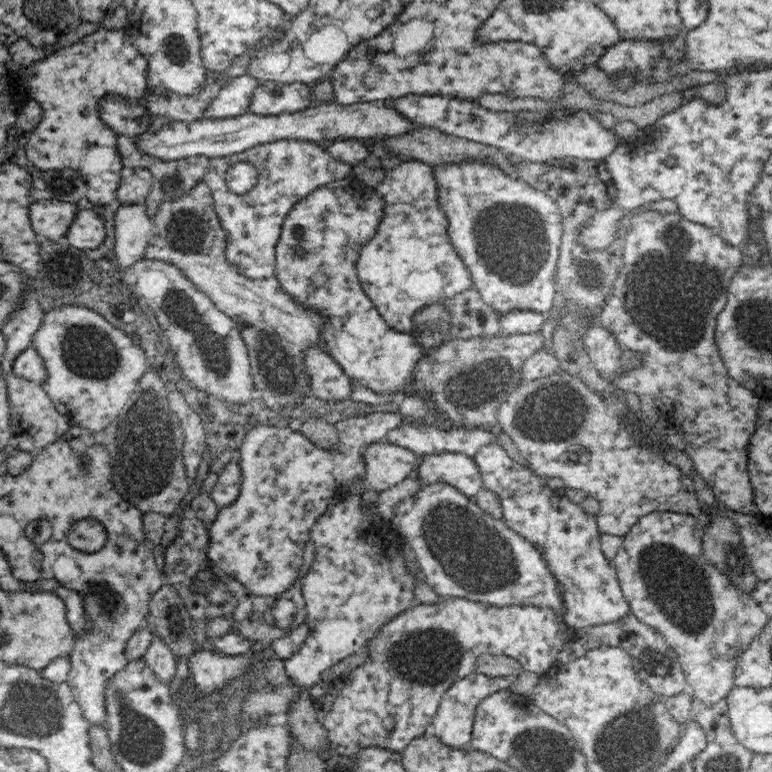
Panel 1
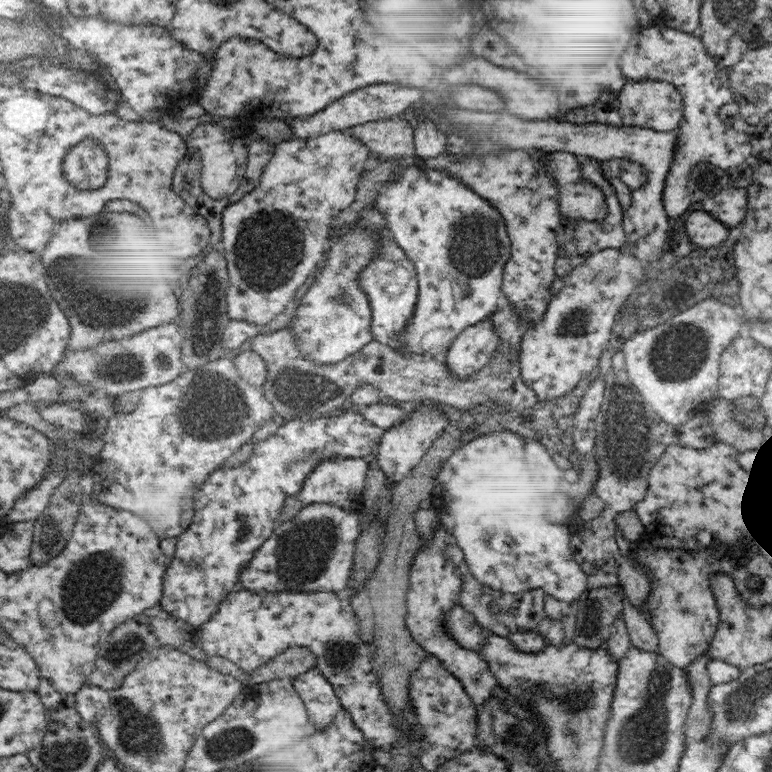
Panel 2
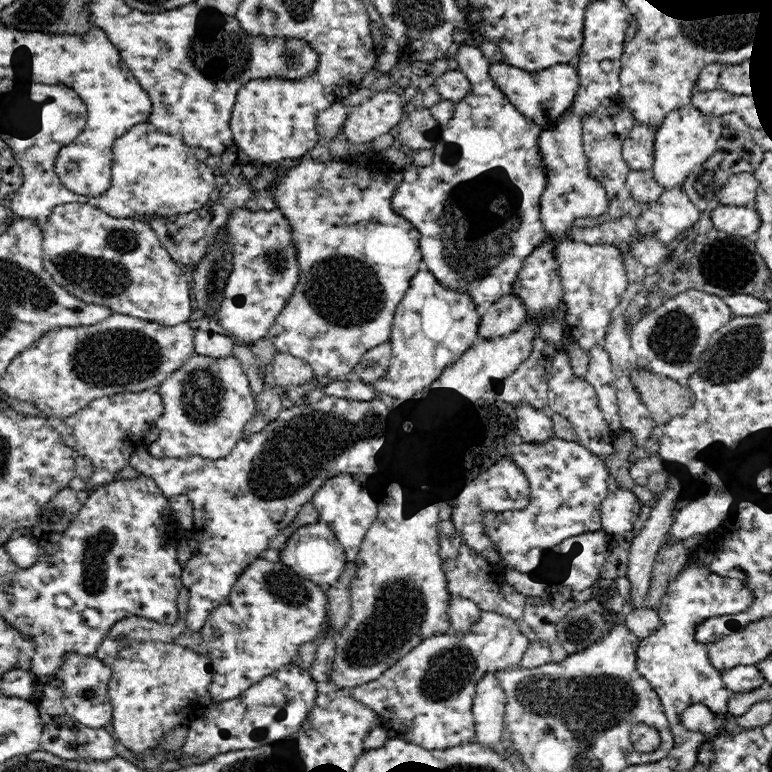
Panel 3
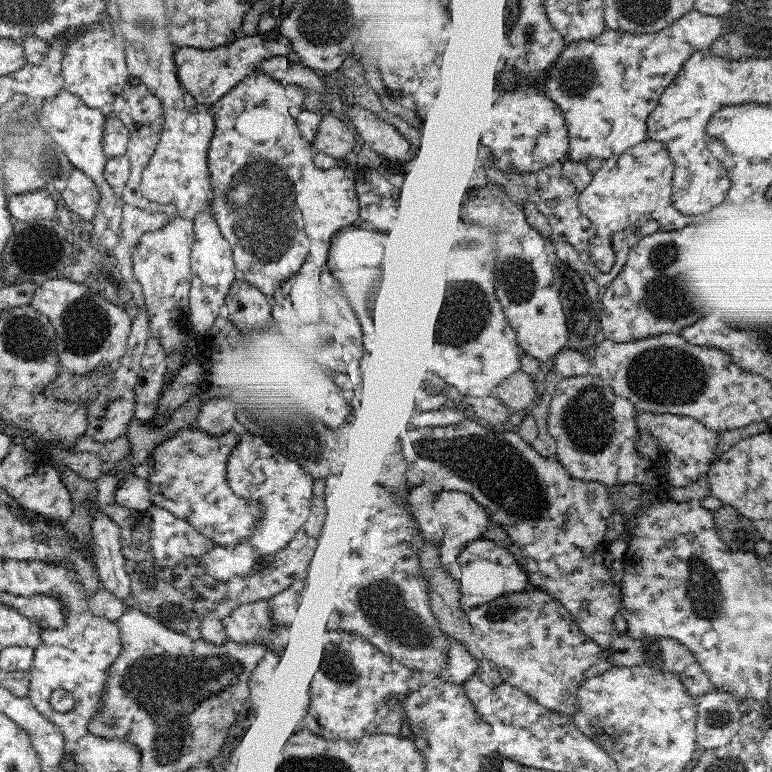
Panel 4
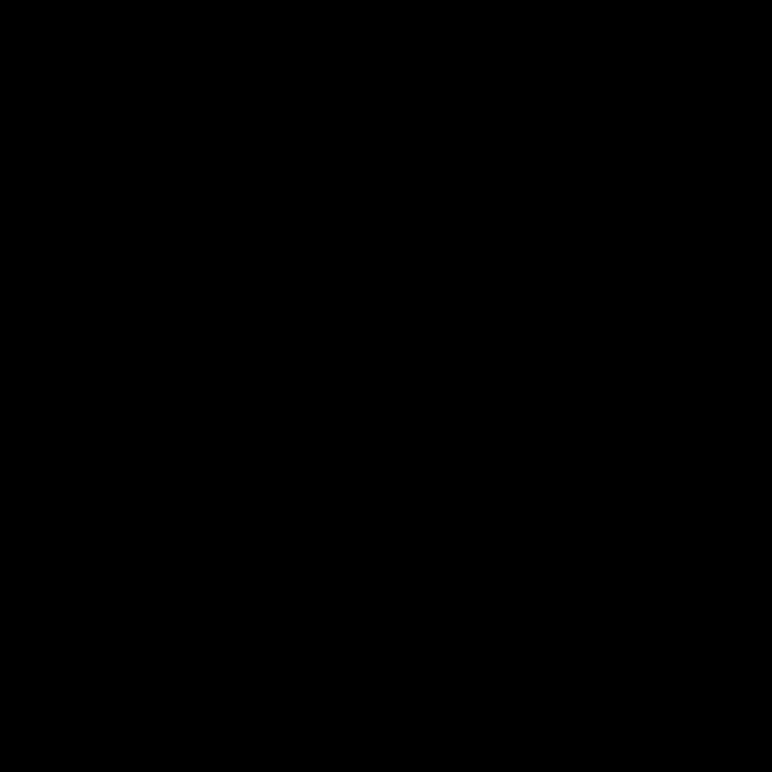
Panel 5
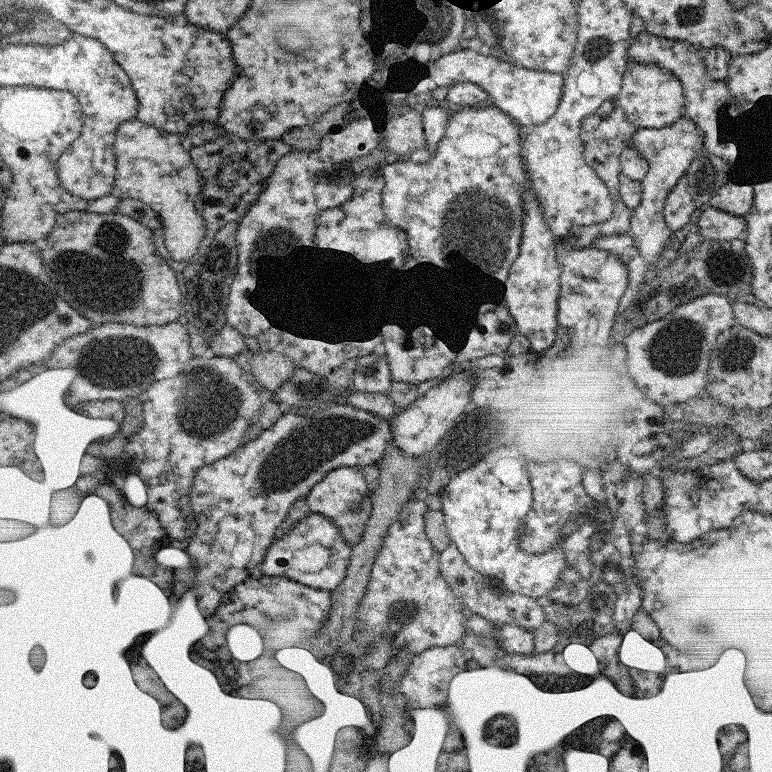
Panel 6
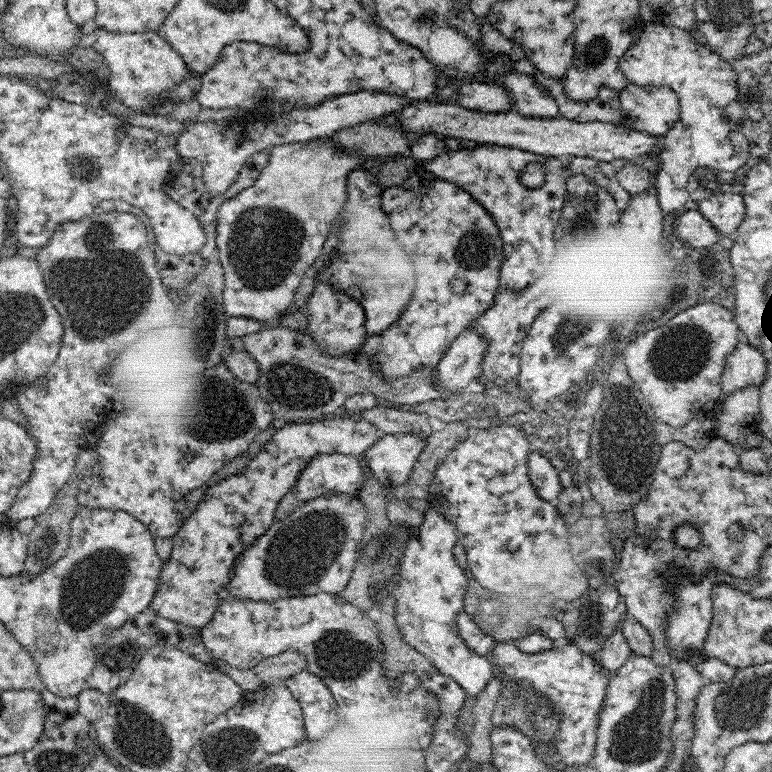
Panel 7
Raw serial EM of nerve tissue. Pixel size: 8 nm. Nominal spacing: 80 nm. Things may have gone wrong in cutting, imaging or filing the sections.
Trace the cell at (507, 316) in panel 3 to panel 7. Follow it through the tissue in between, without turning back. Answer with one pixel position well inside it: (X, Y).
(461, 365)

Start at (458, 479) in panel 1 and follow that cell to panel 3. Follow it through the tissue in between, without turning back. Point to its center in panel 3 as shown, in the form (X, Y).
(343, 503)

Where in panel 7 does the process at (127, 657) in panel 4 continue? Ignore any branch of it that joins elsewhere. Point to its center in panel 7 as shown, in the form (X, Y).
(566, 676)

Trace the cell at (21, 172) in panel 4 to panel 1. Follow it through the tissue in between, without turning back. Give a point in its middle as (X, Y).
(49, 219)

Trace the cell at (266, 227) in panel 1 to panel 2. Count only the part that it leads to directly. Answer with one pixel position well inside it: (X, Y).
(519, 185)

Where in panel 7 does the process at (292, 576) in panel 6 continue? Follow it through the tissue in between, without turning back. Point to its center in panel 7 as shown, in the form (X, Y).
(315, 550)

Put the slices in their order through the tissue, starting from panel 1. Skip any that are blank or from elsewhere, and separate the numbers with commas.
1, 7, 2, 6, 4, 3

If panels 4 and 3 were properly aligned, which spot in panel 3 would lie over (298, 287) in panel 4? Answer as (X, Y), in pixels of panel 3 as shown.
(440, 310)

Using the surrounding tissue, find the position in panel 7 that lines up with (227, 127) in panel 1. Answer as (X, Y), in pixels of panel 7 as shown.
(544, 127)

